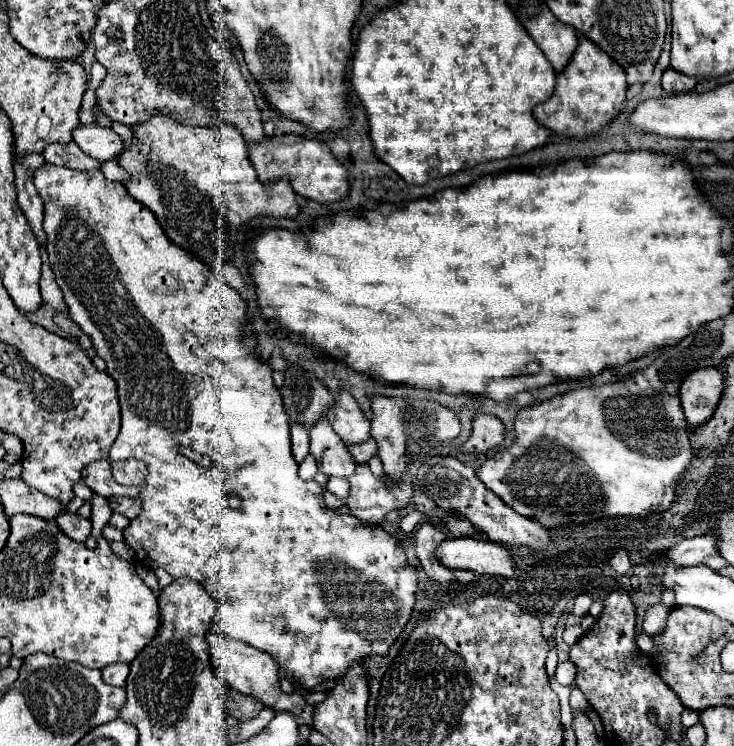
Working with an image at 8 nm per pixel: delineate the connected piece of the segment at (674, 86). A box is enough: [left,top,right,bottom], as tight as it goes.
[662,68,698,94]

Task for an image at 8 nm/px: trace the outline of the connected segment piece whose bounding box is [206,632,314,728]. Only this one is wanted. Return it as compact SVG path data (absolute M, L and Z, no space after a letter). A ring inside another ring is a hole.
M208 632L206 635L208 650L210 650L210 664L214 668L214 672L220 676L220 680L224 682L226 688L238 690L240 694L248 694L258 698L264 706L272 708L274 712L290 712L296 718L302 714L304 710L304 718L298 718L298 726L308 724L314 728L312 720L308 714L312 714L312 710L308 708L308 704L304 702L304 698L300 694L286 694L280 688L280 680L278 680L278 666L274 662L274 658L270 654L264 654L262 650L256 650L254 646L248 646L246 642L229 638L223 634Z

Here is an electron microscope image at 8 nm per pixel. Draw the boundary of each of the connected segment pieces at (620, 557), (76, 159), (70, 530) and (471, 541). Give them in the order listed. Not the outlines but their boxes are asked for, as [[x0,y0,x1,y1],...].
[[610,550,630,576],[44,142,100,170],[54,512,92,542],[438,538,516,578]]

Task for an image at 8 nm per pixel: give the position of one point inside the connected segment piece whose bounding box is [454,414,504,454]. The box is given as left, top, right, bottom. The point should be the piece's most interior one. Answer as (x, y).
(487, 429)

